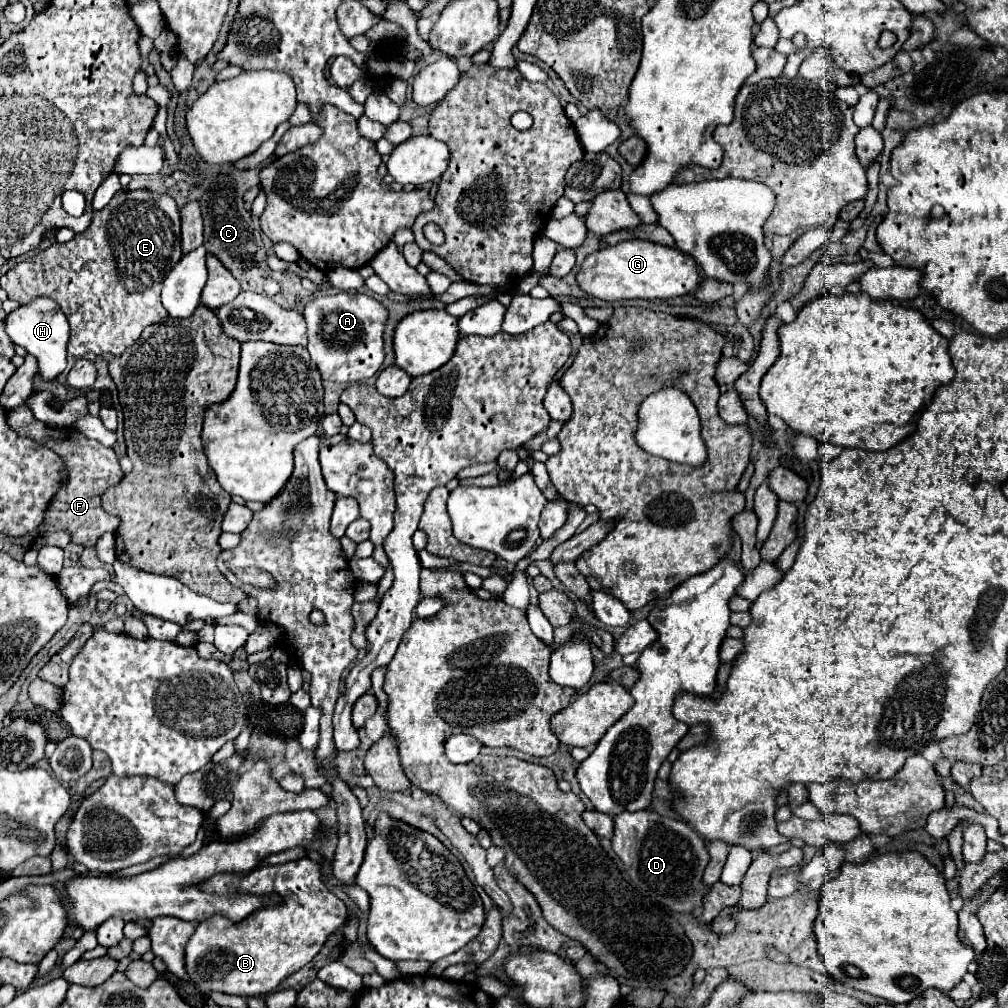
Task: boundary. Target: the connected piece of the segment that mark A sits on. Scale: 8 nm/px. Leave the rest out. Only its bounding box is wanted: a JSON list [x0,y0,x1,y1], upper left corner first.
[304,293,388,383]

